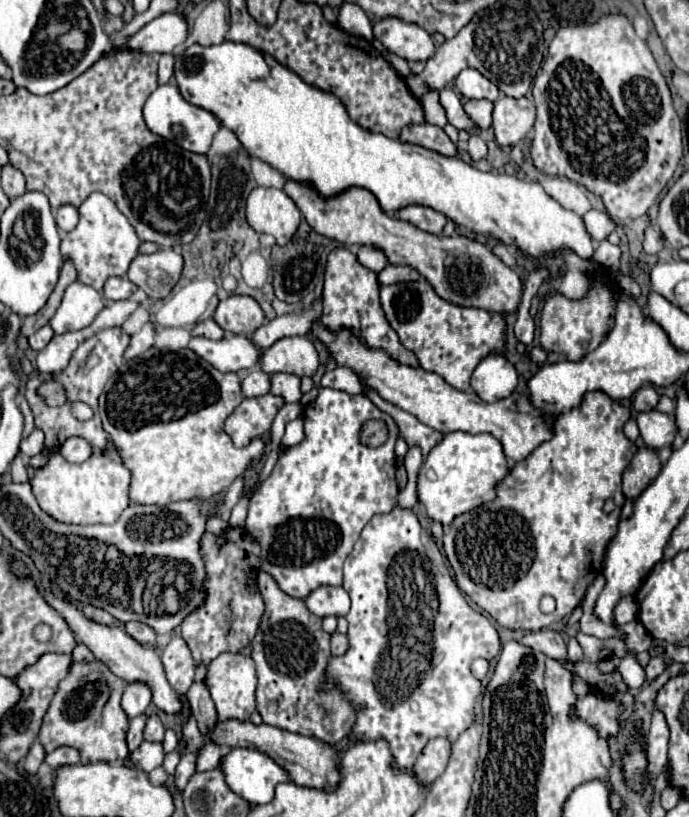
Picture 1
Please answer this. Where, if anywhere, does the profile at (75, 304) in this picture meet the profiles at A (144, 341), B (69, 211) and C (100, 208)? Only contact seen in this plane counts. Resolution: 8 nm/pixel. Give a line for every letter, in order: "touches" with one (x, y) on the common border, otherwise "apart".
A: apart
B: apart
C: touches (89, 285)

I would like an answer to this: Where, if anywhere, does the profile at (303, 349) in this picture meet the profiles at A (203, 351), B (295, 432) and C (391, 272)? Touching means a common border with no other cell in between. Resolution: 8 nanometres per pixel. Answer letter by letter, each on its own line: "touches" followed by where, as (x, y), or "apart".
A: touches (259, 357)
B: apart
C: apart

